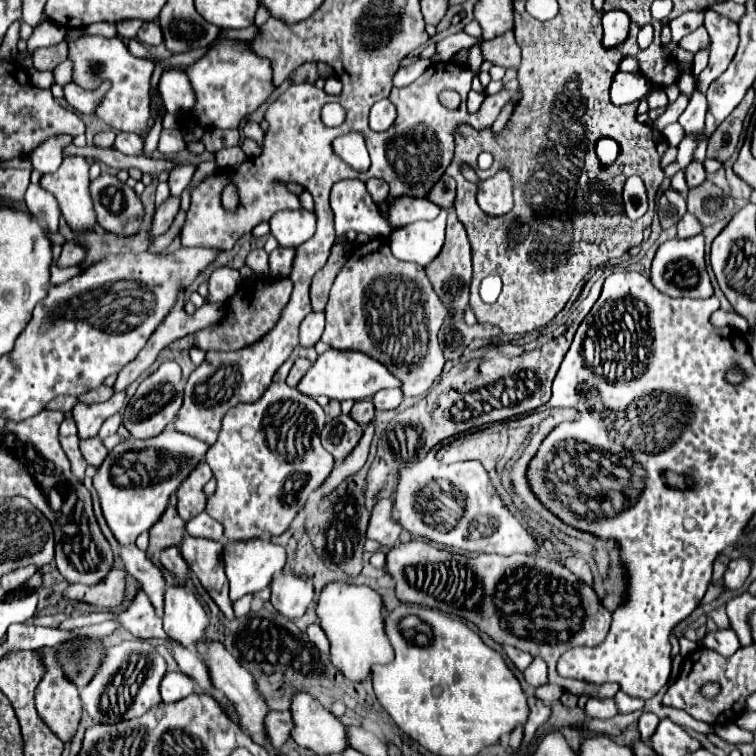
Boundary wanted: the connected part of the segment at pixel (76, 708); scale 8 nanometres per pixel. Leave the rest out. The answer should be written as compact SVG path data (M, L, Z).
M45 647L41 649L43 651L43 659L45 659L45 677L41 681L41 685L37 687L35 691L35 707L37 707L37 713L41 715L41 719L47 723L47 727L63 741L71 741L77 727L79 727L79 721L81 721L81 713L83 713L83 707L81 707L81 701L79 701L79 691L73 683L69 683L61 671L61 665L55 657L55 649L53 647Z

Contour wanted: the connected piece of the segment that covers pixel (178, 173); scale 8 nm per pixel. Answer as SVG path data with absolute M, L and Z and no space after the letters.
M193 164L180 165L169 174L168 184L171 187L171 195L181 195L183 193L183 189L189 185L196 167Z

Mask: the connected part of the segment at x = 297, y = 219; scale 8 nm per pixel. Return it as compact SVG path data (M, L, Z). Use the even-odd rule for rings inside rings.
M307 209L279 211L271 217L271 235L281 247L299 247L315 233L315 213Z

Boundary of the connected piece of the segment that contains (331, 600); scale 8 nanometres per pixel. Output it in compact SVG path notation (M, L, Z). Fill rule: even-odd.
M339 581L327 583L317 601L317 617L331 641L331 663L351 681L367 679L373 663L393 661L393 649L383 629L383 603L371 587Z

